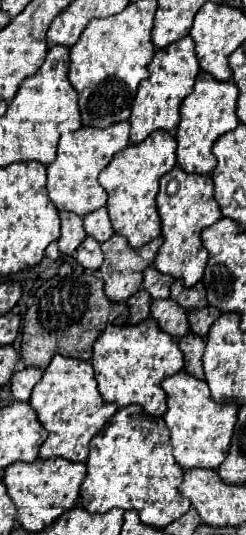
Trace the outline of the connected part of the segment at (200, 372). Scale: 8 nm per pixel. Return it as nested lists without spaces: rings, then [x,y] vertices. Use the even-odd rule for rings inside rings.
[[[188,333],[178,341],[178,347],[184,353],[184,369],[196,379],[204,379],[204,369],[202,369],[204,339],[198,337],[196,333]]]

